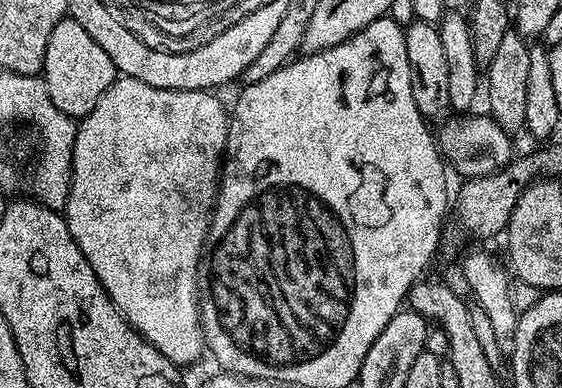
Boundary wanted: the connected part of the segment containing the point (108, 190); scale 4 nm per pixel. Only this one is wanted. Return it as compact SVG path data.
M117 77L104 95L98 100L98 104L86 117L79 119L76 128L76 139L74 140L74 152L72 153L72 183L70 184L70 196L68 197L68 205L64 207L62 213L68 220L68 231L70 236L74 236L74 244L78 244L78 248L82 248L82 256L86 256L86 260L90 264L90 268L94 268L94 276L98 276L98 280L102 284L102 288L110 296L110 300L118 308L118 312L125 320L127 320L134 329L138 331L146 341L154 348L158 348L158 352L162 352L162 356L166 356L166 360L170 360L177 368L187 368L201 361L200 353L203 355L206 350L204 341L204 330L200 327L200 299L198 297L198 279L200 277L200 264L204 252L204 244L208 241L208 225L212 223L212 208L216 204L216 187L220 184L220 167L224 161L224 150L228 146L228 120L230 117L226 106L216 99L217 95L210 90L171 90L170 88L150 88L150 84L142 84L142 80L134 80L133 78Z

